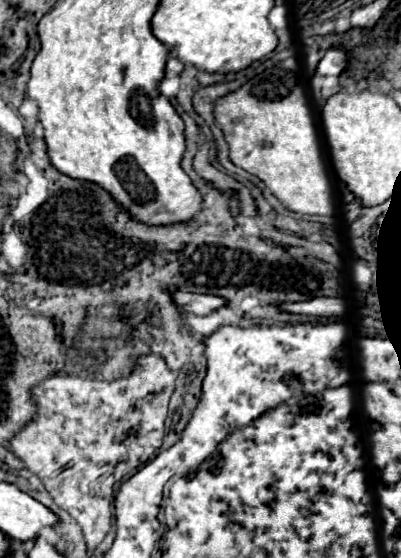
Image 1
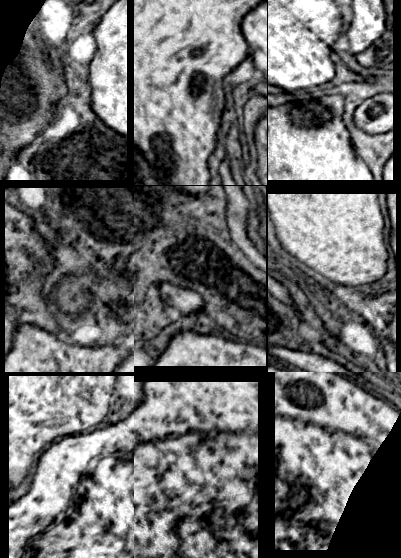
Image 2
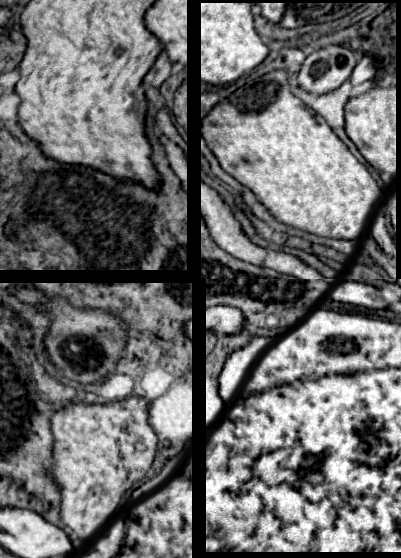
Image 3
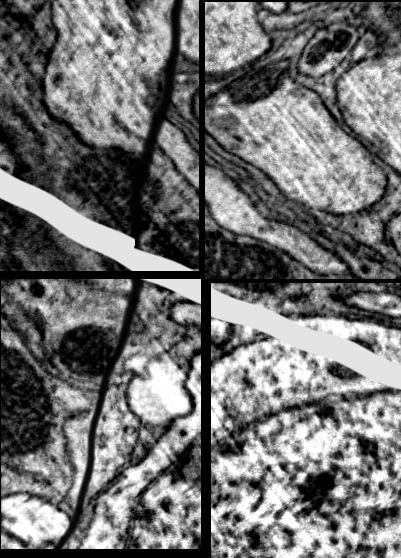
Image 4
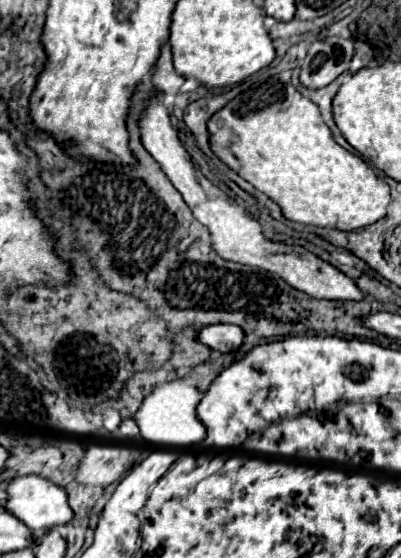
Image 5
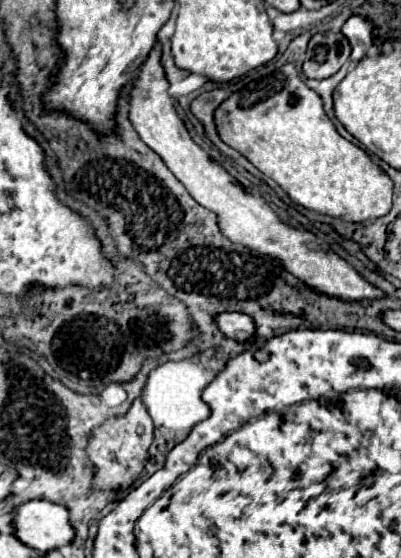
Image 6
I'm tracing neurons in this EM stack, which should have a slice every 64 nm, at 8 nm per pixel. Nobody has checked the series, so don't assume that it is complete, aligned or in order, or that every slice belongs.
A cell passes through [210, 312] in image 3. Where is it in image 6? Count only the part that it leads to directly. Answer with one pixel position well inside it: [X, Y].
[238, 327]

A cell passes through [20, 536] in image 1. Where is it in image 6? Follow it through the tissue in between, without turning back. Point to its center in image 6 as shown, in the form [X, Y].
[45, 527]

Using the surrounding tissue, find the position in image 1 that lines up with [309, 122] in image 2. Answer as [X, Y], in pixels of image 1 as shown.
[277, 93]

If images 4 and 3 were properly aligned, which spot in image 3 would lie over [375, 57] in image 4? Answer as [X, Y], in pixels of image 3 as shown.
[379, 81]

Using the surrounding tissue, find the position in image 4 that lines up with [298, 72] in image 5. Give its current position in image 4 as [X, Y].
[298, 60]

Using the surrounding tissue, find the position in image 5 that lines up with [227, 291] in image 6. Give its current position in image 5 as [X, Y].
[224, 306]

